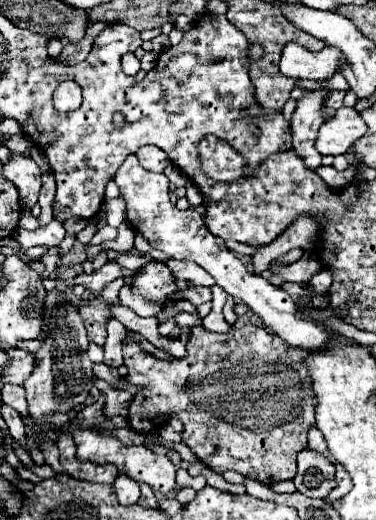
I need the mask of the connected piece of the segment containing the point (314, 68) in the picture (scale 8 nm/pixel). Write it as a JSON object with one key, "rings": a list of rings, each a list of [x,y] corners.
{"rings":[[[289,43],[283,49],[279,69],[287,77],[327,81],[339,71],[339,65],[343,61],[343,53],[337,47],[325,47],[313,53],[301,47],[299,43]]]}

